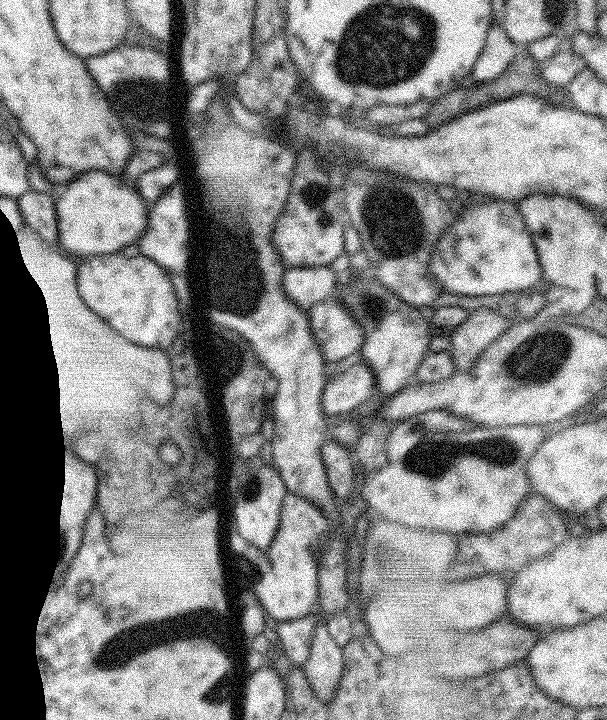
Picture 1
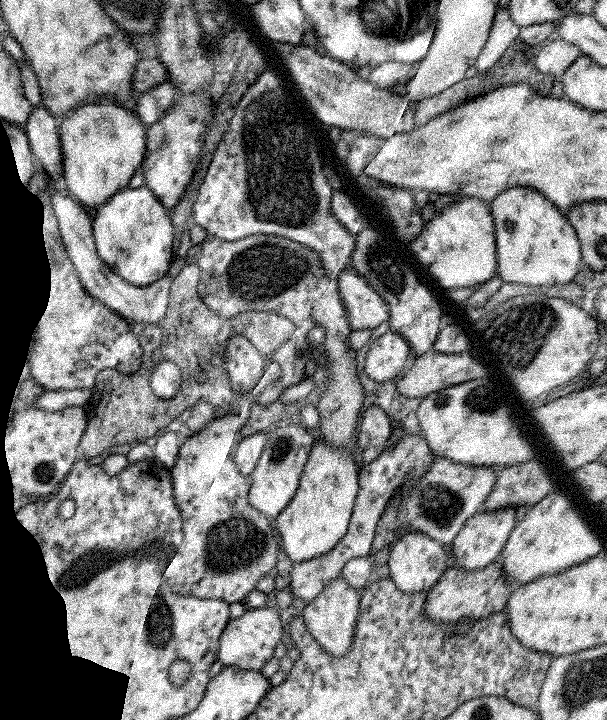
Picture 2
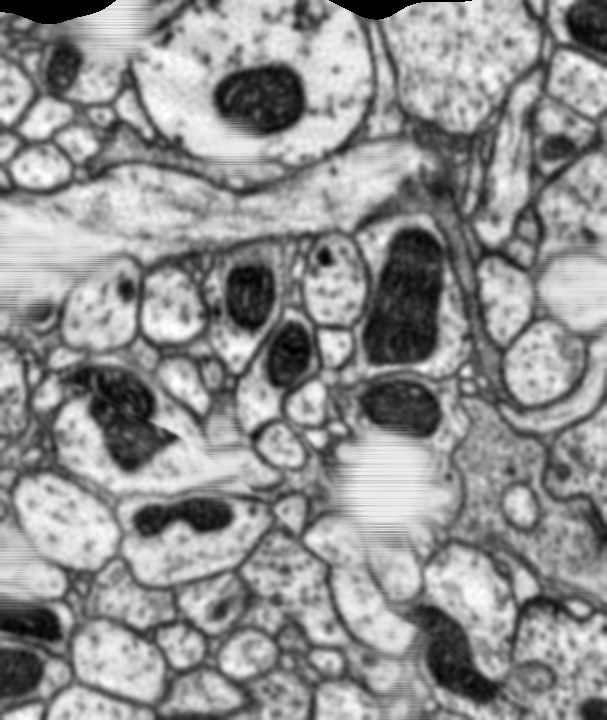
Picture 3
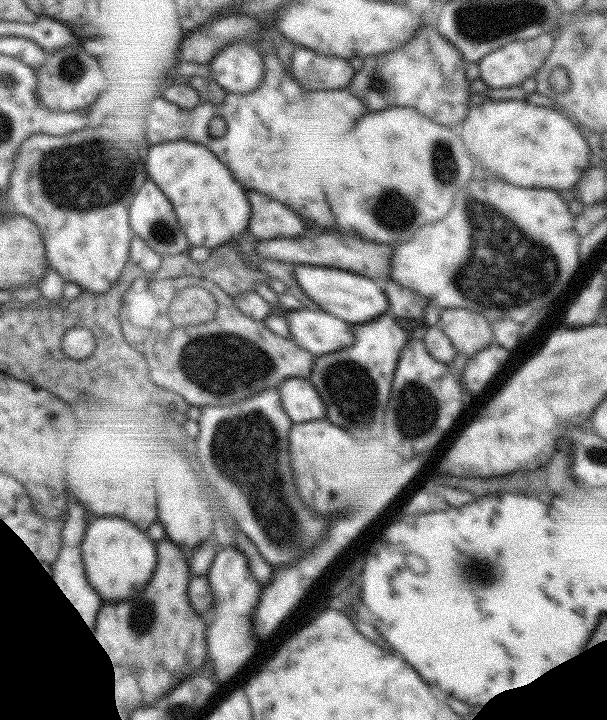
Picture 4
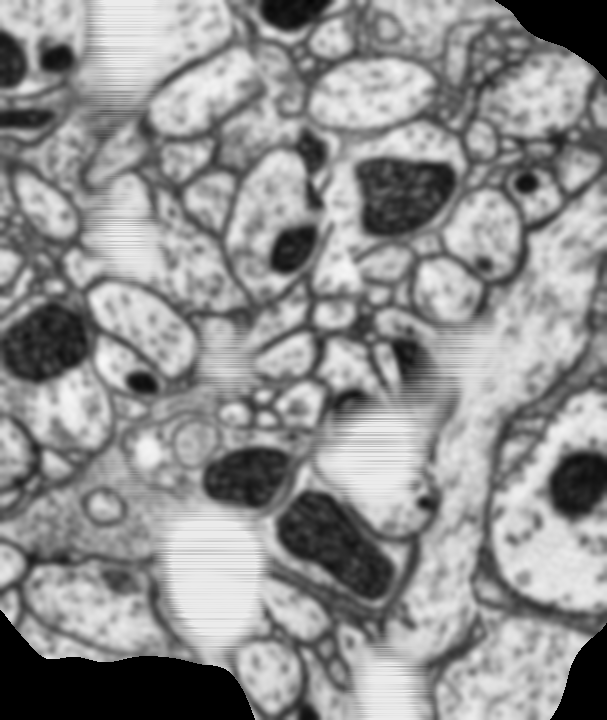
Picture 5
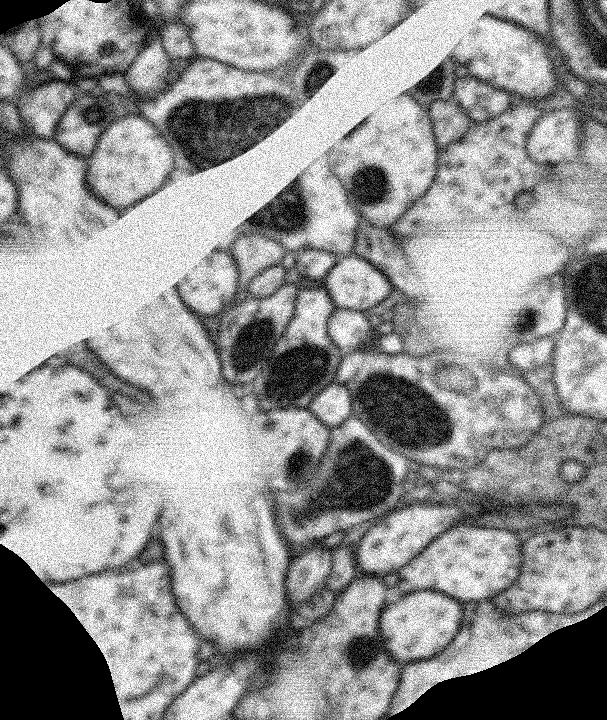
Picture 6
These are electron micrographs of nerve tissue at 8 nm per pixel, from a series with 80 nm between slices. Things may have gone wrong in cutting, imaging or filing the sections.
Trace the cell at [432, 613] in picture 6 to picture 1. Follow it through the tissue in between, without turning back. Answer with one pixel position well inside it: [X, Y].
[98, 214]

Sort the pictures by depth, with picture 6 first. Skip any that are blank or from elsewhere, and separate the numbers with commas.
6, 4, 5, 3, 2, 1

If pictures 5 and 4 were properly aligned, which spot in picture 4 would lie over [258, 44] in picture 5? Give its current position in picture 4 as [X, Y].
[434, 49]

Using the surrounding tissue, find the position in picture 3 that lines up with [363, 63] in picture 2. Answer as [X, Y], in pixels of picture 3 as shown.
[295, 156]

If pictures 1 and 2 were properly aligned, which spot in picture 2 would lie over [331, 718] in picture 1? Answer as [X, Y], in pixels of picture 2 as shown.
[335, 656]

